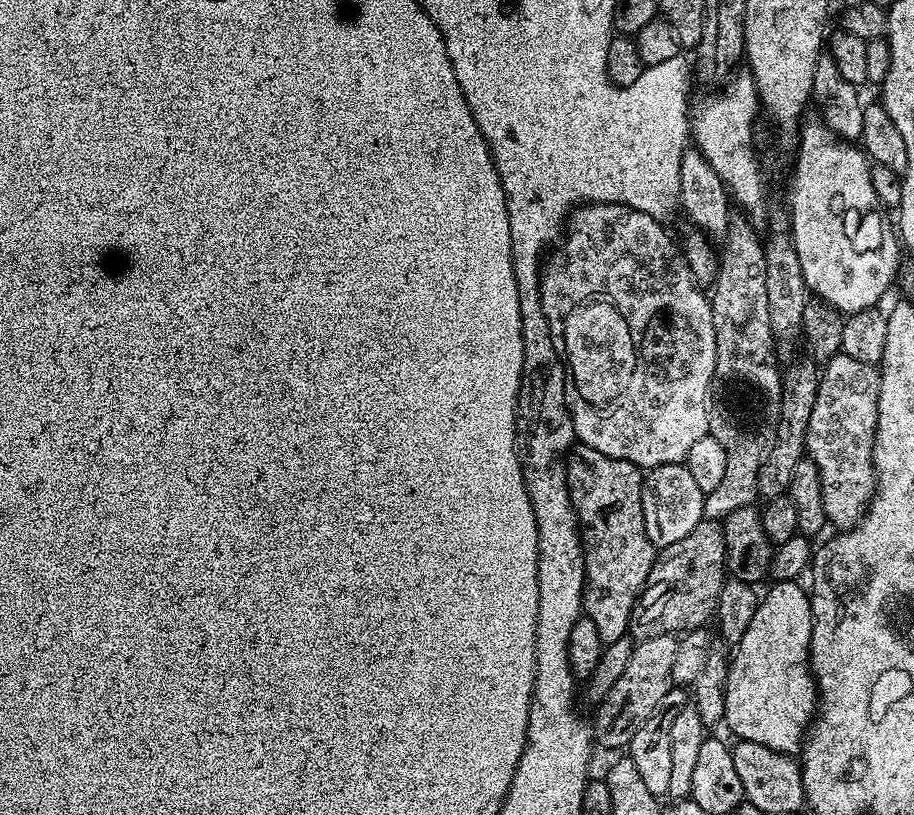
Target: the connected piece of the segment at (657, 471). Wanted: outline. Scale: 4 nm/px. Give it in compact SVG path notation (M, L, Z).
M687 463L663 464L651 469L645 475L642 490L642 512L650 542L661 550L690 534L700 520L705 519L705 495L702 490L698 490L698 482L694 482Z

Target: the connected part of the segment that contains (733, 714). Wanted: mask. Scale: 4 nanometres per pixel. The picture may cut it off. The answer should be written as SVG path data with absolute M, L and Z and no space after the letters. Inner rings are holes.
M782 580L772 584L773 588L768 593L760 596L760 604L754 611L754 618L750 621L750 626L746 629L740 640L735 645L734 655L731 657L729 666L729 677L726 678L725 688L725 712L723 723L728 723L728 728L733 732L733 737L741 740L749 740L750 742L762 742L762 746L770 746L772 750L779 752L787 752L796 754L801 751L802 745L806 739L806 733L809 731L810 725L813 723L816 709L818 707L818 693L816 691L816 678L812 674L812 666L810 663L810 653L812 651L812 602L807 591L804 592L799 588L800 584L795 580Z

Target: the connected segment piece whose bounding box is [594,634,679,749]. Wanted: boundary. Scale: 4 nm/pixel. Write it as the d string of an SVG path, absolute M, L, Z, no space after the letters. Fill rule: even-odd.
M673 635L655 636L639 641L634 647L630 661L622 677L611 692L601 700L594 719L594 736L597 745L606 748L627 747L634 734L642 728L650 717L661 709L664 698L674 686L674 657L679 641Z

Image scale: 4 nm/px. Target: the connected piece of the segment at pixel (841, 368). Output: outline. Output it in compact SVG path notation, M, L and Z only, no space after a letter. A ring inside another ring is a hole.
M843 350L832 356L824 365L816 385L816 401L810 414L804 447L809 459L818 466L822 482L822 500L826 506L826 518L836 530L856 527L868 514L868 507L876 495L876 466L872 461L878 426L878 402L880 398L880 370L870 362L858 362Z

